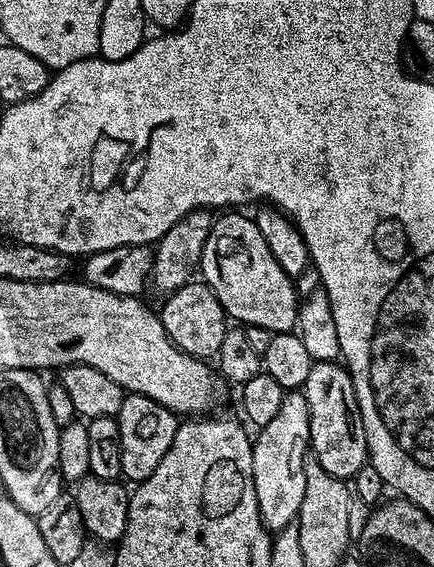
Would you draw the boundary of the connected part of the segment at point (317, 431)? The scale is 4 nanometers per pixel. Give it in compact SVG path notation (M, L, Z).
M317 359L302 389L310 406L310 452L334 478L348 482L362 470L368 459L368 435L362 426L362 414L354 382L343 363Z

